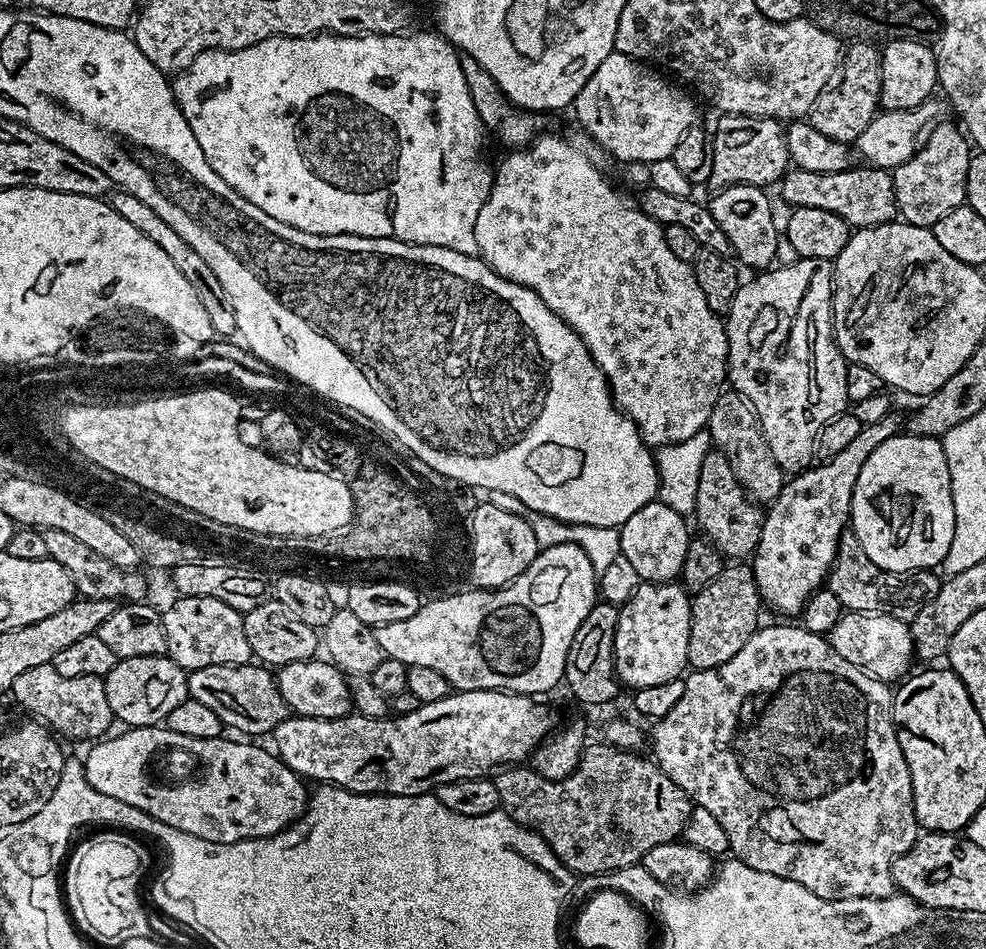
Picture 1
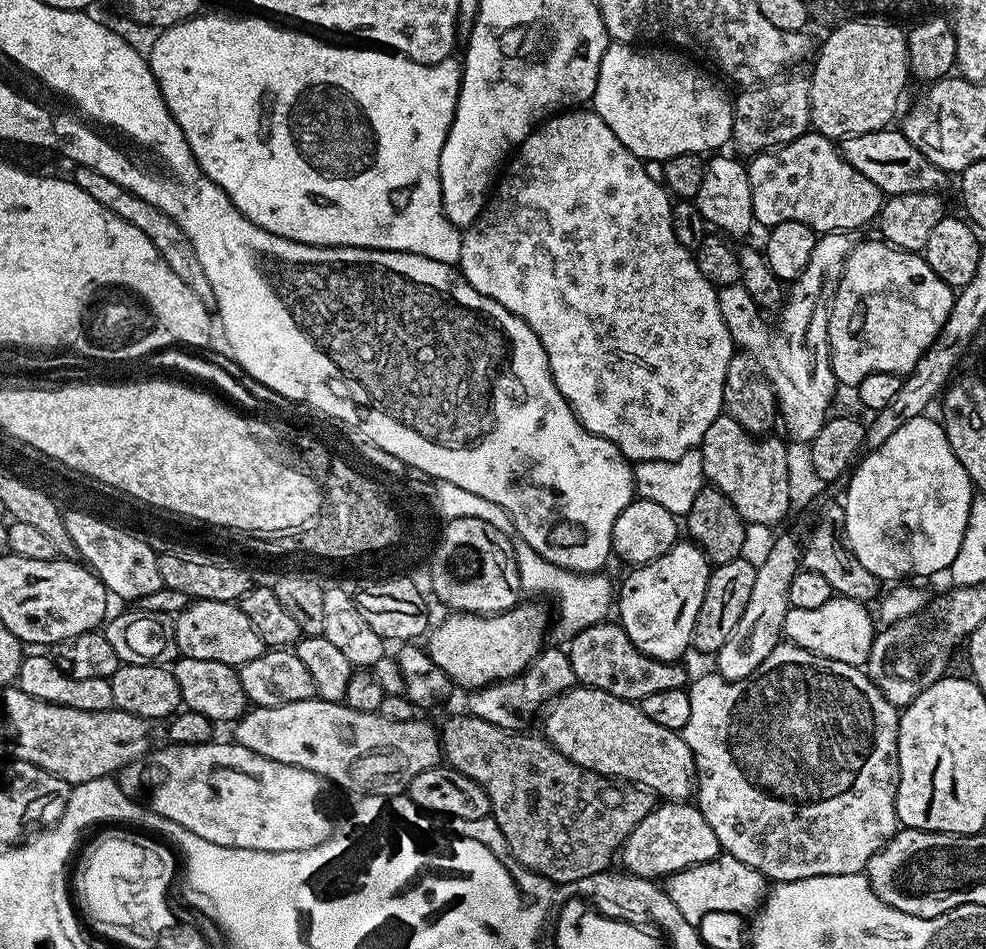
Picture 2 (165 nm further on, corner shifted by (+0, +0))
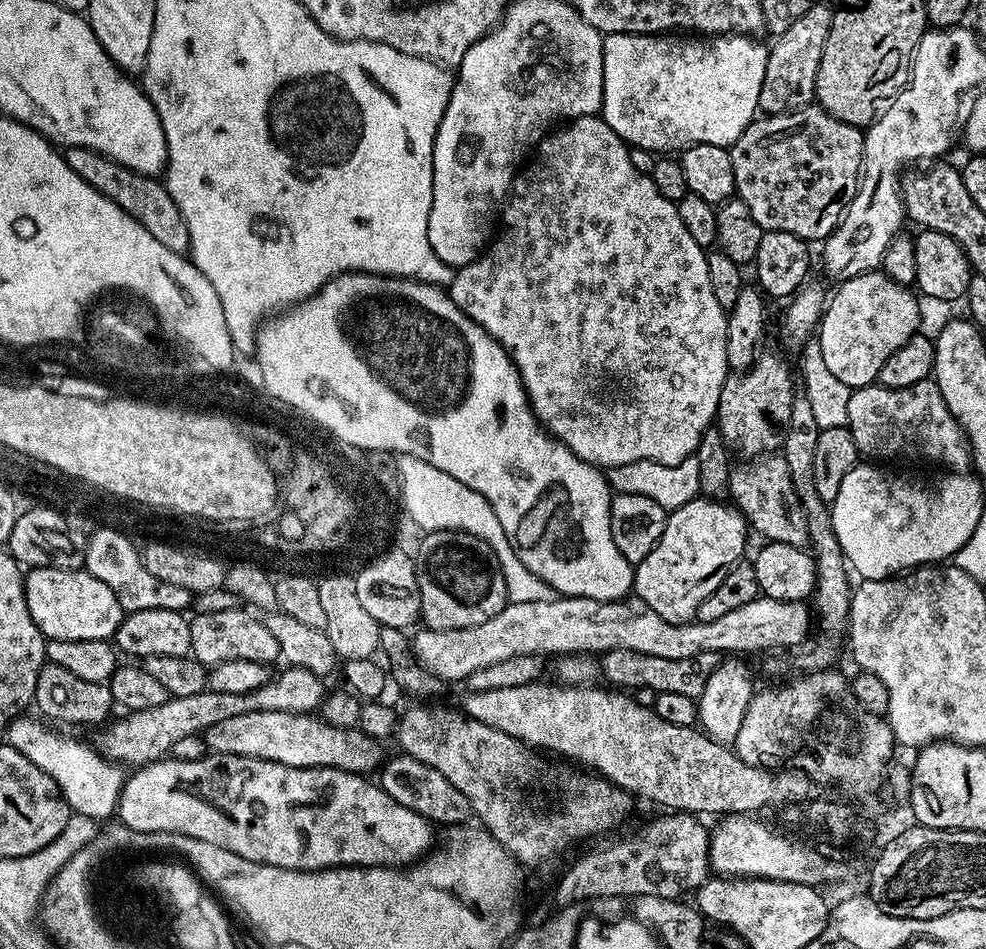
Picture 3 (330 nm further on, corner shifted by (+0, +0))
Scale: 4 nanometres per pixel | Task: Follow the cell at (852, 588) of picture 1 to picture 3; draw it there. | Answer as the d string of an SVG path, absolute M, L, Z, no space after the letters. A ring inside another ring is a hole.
M782 454L754 456L737 463L728 479L728 496L740 509L751 531L768 542L786 542L790 546L804 548L809 543L808 511L794 490L794 478L790 478L790 466Z

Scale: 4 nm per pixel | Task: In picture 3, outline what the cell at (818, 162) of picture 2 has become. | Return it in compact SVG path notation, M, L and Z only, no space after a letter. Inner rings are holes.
M813 102L806 105L805 108L799 108L793 112L761 115L753 120L750 126L746 126L746 130L742 135L730 145L730 151L732 165L734 166L734 182L736 183L735 195L742 202L746 202L746 206L750 206L750 214L754 218L754 222L758 222L758 226L762 226L765 232L785 232L786 234L794 234L798 238L809 242L815 242L815 240L823 242L840 225L844 211L850 206L854 194L860 188L860 178L864 167L864 132L859 128L855 128L852 124L834 118L825 108Z

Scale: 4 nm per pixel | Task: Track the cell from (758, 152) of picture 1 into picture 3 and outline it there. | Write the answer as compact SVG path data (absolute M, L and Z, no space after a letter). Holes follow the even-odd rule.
M809 3L806 14L793 22L785 32L775 37L768 48L766 78L762 78L762 94L759 111L764 114L793 112L813 103L818 78L818 62L822 62L822 50L826 46L826 34L830 34L833 9L824 4Z

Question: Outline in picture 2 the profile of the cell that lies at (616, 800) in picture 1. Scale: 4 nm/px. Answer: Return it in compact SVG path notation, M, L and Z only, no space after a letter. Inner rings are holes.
M467 714L450 717L444 728L442 724L439 734L447 767L466 774L466 778L474 778L486 790L492 807L491 819L502 830L512 857L531 872L545 876L553 885L578 882L578 878L609 871L613 867L612 855L615 857L621 851L631 832L653 810L653 793L639 786L613 782L570 762L539 735L507 732Z

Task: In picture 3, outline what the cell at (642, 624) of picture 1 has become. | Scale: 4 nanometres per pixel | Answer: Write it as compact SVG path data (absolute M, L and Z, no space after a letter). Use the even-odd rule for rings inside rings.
M697 498L686 502L681 508L673 508L668 512L668 521L662 530L662 538L658 538L658 542L654 546L654 550L650 550L650 554L646 554L646 558L642 558L642 562L635 565L634 568L634 596L635 599L646 602L646 606L650 606L650 610L654 610L661 618L666 618L666 622L671 624L686 624L696 619L696 611L698 606L702 606L702 602L706 602L706 598L710 598L710 594L714 594L714 590L718 590L718 585L722 583L722 578L726 578L726 574L733 568L735 564L741 563L742 557L745 555L747 536L750 536L750 526L744 521L744 516L740 513L740 509L731 503L725 502L720 498Z

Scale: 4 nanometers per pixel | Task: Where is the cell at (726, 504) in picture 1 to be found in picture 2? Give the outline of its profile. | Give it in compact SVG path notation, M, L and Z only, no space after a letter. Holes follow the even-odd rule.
M721 414L710 422L710 430L706 430L698 450L702 454L705 481L734 502L734 510L738 510L745 524L776 526L784 515L792 512L786 470L787 448L788 444L780 441L776 434L761 438L734 422L732 416Z

